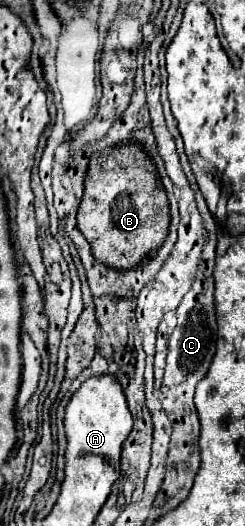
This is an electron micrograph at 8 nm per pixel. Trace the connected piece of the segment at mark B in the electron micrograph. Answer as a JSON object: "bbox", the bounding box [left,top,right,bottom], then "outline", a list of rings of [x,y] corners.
{"bbox":[77,142,169,270],"outline":[[[129,142],[115,148],[105,148],[103,152],[91,156],[85,180],[85,194],[77,210],[77,228],[87,238],[97,262],[105,262],[105,266],[113,266],[113,270],[133,270],[141,266],[145,258],[151,258],[155,250],[163,246],[169,234],[169,222],[169,200],[161,184],[161,176],[139,144]]]}

